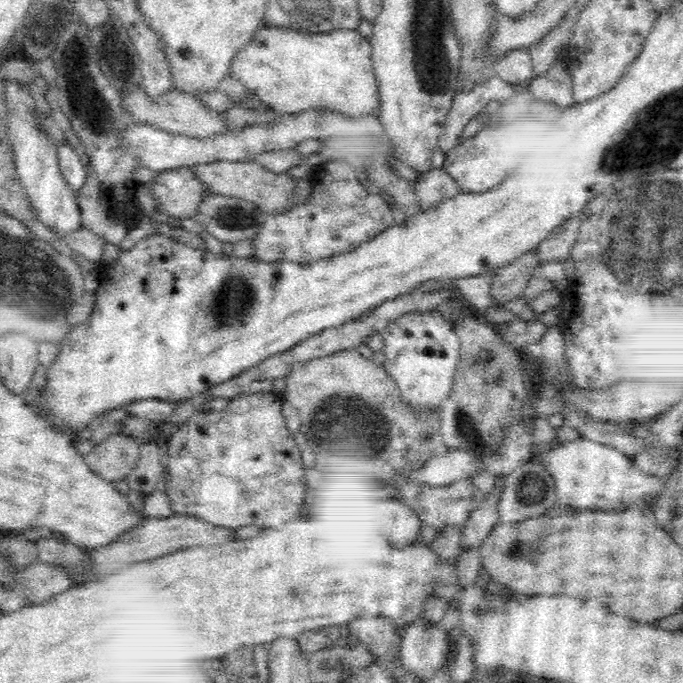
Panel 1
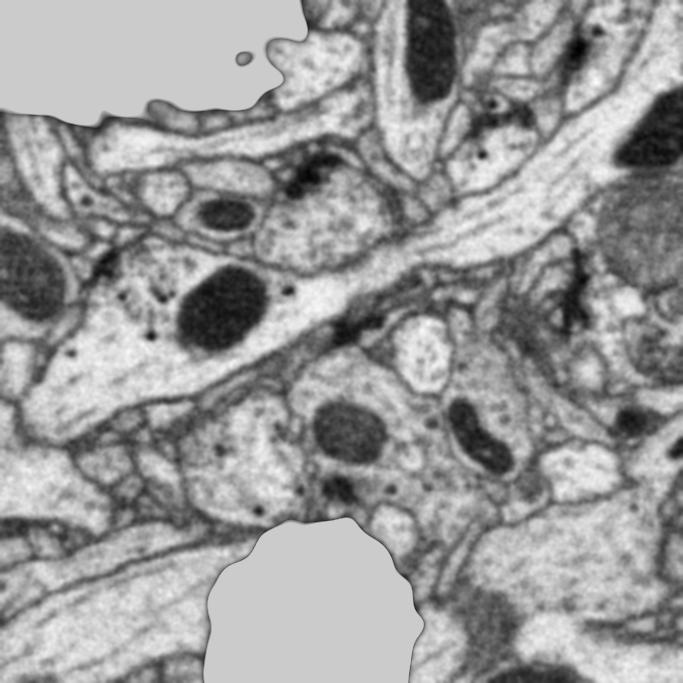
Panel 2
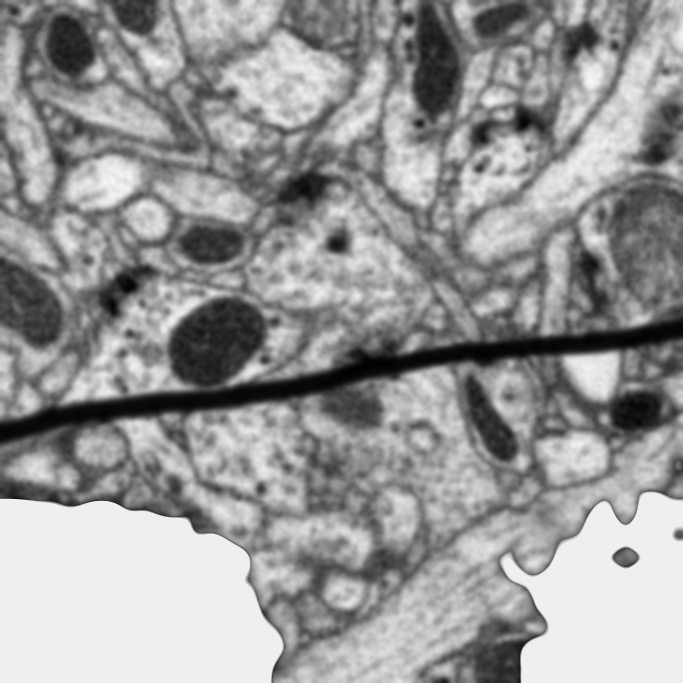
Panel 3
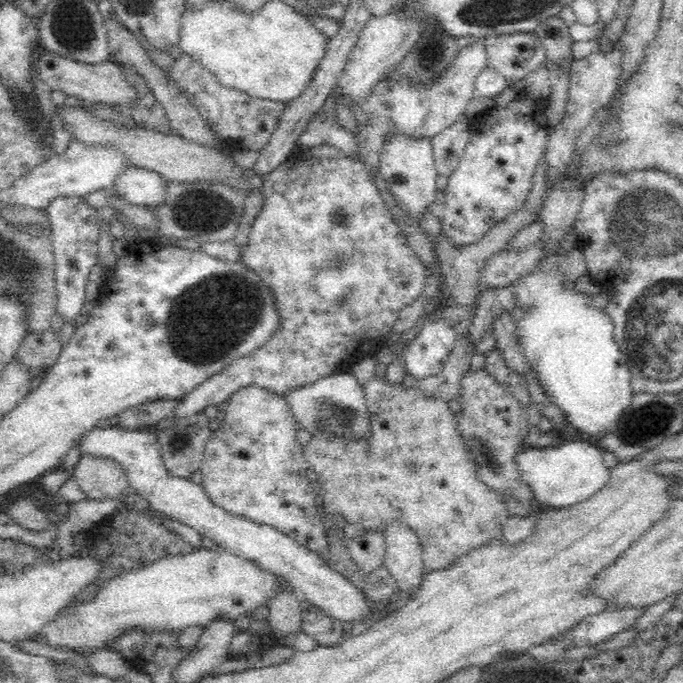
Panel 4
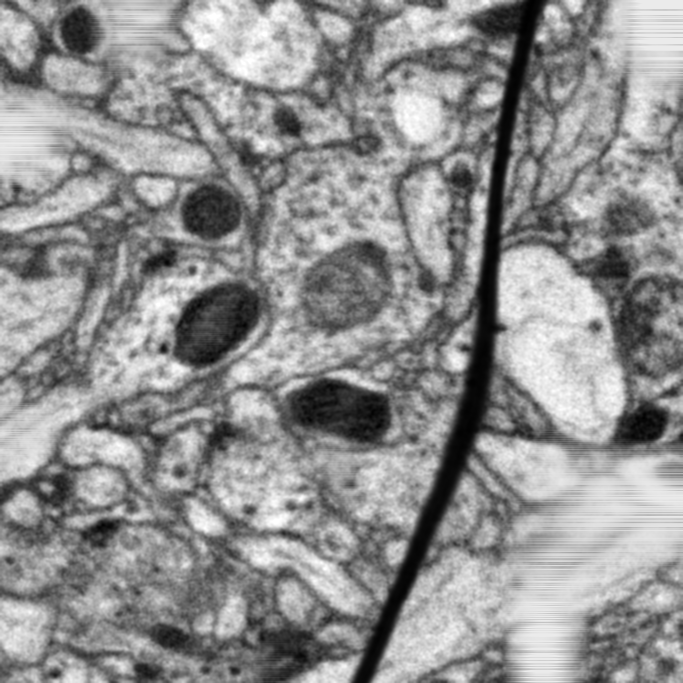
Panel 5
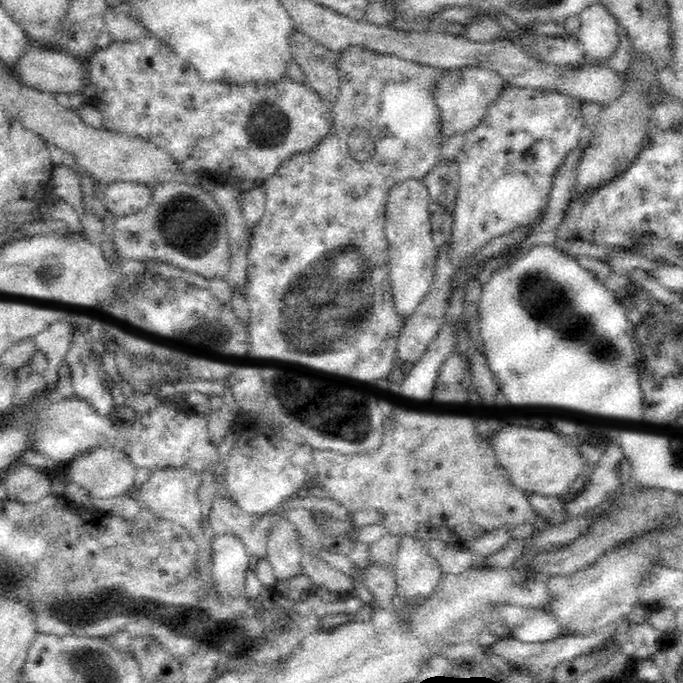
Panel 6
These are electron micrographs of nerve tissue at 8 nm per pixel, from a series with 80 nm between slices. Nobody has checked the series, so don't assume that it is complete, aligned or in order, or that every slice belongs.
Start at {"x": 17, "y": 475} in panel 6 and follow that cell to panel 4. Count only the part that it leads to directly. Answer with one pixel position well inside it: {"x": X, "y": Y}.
{"x": 26, "y": 512}

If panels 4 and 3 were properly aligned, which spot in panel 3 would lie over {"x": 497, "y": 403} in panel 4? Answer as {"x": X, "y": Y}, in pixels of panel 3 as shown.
{"x": 505, "y": 382}

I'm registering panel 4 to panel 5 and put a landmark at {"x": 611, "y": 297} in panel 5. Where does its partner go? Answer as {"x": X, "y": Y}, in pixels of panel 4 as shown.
{"x": 621, "y": 305}

